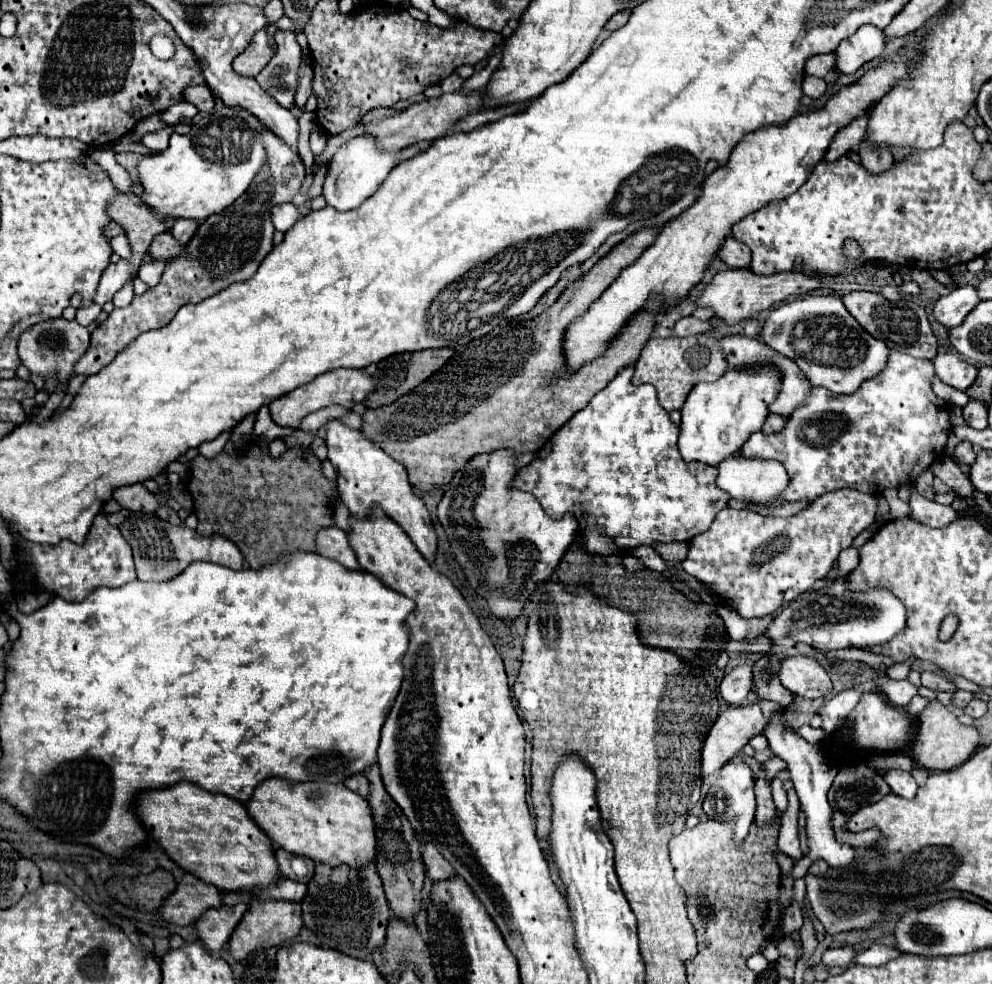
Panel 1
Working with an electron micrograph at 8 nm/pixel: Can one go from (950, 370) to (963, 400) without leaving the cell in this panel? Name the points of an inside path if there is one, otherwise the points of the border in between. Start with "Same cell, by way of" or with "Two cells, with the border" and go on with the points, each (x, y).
Two cells, with the border (936, 377), (939, 377), (939, 380), (942, 380), (945, 384), (953, 386), (953, 388), (958, 388), (959, 390), (967, 391)

